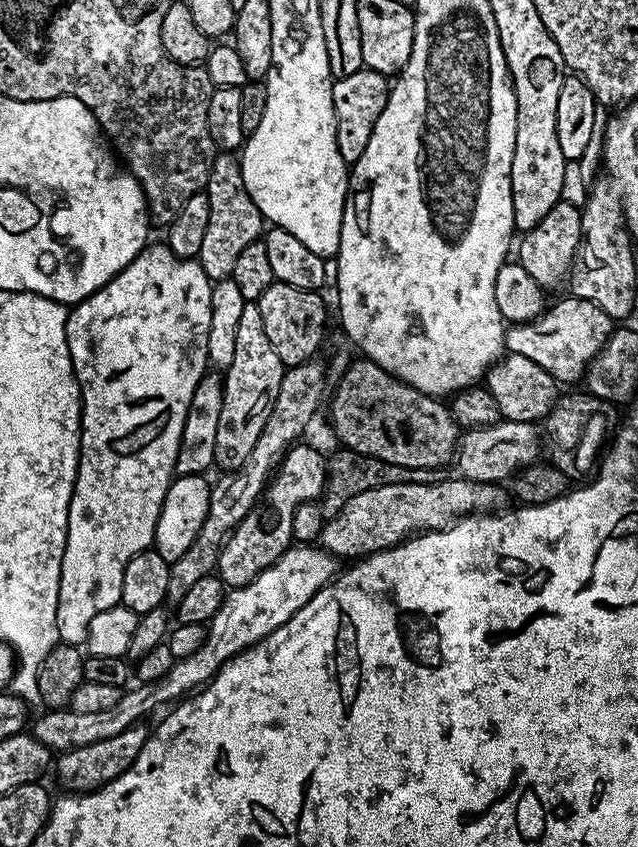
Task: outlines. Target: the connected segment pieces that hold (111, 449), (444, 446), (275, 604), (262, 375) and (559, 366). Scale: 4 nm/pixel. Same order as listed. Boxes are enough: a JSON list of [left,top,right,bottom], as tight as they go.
[[58,242,213,645],[330,359,460,472],[31,546,338,753],[214,303,286,470],[506,294,614,382]]

